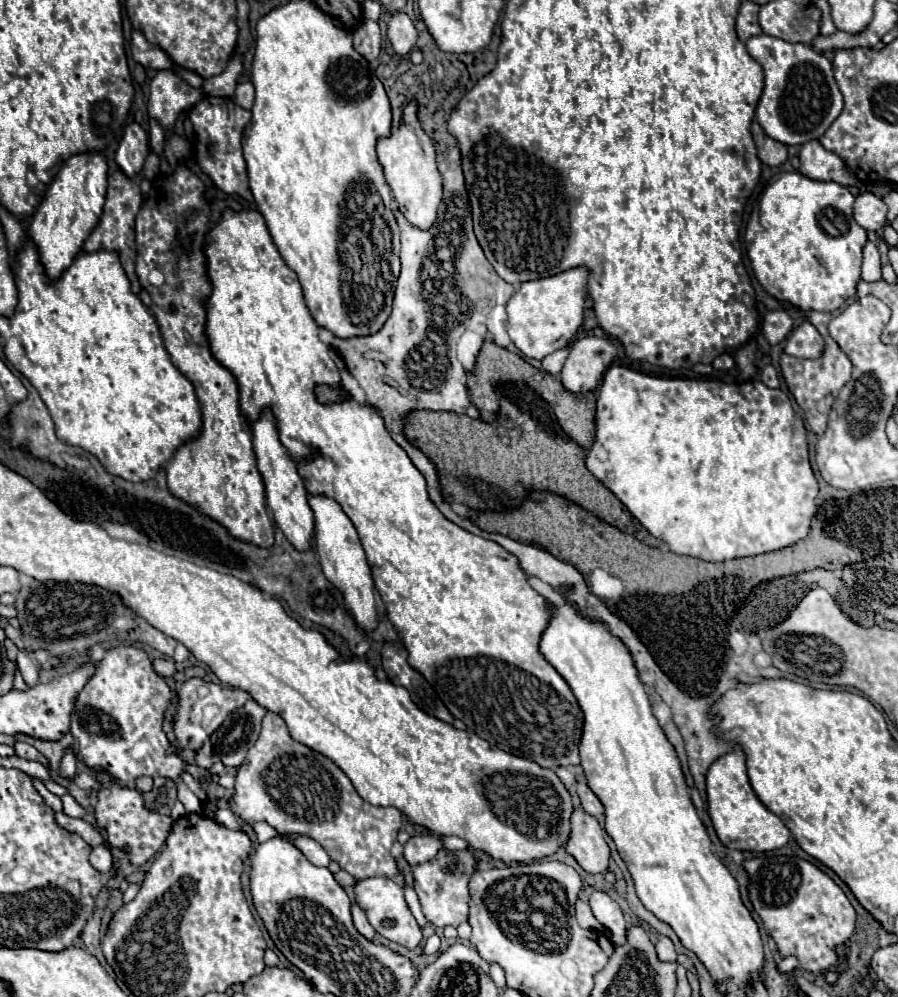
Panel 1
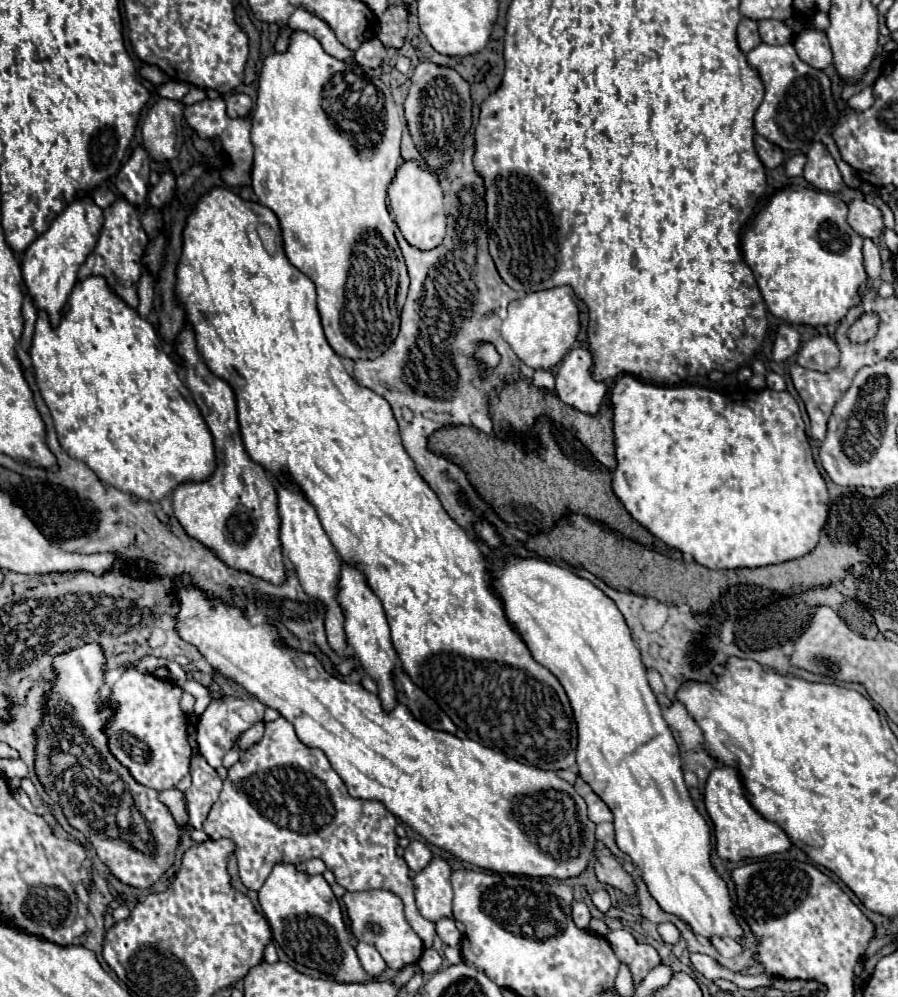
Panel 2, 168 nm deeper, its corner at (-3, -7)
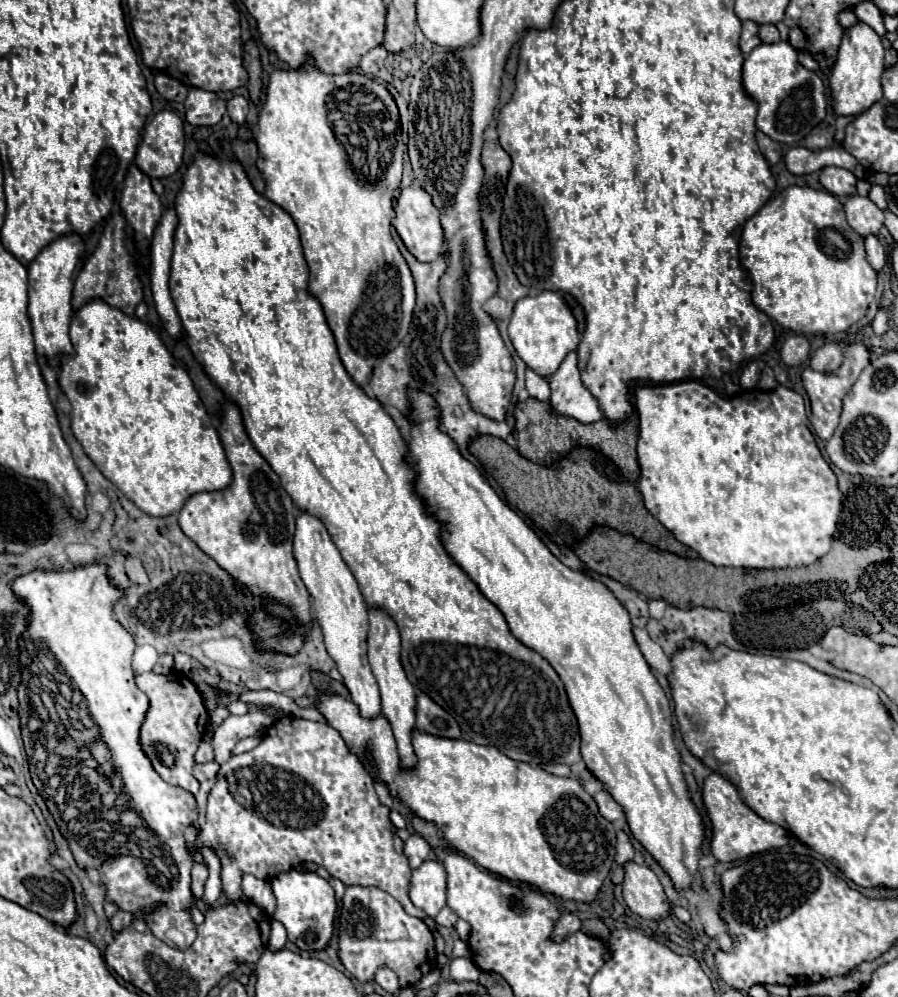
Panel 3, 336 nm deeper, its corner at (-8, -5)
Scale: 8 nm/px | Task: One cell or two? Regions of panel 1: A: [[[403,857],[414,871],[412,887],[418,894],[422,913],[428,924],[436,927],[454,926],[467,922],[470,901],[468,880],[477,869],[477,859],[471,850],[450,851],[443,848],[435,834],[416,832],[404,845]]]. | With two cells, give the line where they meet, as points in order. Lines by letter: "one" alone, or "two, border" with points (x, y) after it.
A: two, border (442, 848), (428, 860), (420, 862), (411, 868)

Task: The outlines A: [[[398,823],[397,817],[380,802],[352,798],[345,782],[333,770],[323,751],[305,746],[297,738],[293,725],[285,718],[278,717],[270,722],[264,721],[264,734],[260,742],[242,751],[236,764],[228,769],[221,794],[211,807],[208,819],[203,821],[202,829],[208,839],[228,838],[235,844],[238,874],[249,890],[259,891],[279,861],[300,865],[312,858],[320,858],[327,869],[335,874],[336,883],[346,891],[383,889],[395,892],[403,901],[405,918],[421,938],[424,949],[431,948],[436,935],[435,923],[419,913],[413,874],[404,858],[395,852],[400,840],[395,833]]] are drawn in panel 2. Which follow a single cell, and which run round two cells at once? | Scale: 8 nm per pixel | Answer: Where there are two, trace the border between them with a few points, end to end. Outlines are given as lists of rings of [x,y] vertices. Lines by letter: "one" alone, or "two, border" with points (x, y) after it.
A: one

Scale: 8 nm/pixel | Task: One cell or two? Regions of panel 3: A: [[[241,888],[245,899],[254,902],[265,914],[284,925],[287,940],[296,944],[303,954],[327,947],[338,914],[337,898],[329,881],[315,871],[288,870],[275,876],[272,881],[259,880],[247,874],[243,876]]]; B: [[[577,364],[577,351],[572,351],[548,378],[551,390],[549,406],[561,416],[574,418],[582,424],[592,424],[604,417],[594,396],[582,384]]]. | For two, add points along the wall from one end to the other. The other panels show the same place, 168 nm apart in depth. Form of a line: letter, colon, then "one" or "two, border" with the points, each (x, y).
A: two, border (271, 881), (271, 889), (276, 902), (272, 917)
B: one

